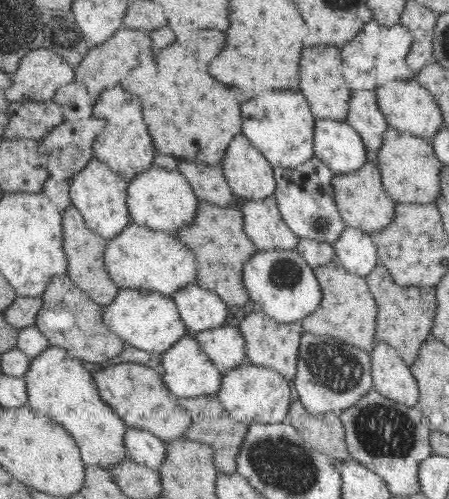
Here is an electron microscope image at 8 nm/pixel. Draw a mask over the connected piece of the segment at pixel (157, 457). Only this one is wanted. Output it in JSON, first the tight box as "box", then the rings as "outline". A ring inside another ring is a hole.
{"box":[122,427,166,471],"outline":[[[128,427],[126,434],[122,434],[122,442],[126,445],[128,458],[132,461],[141,463],[154,471],[158,471],[158,468],[163,466],[166,445],[154,434]]]}

